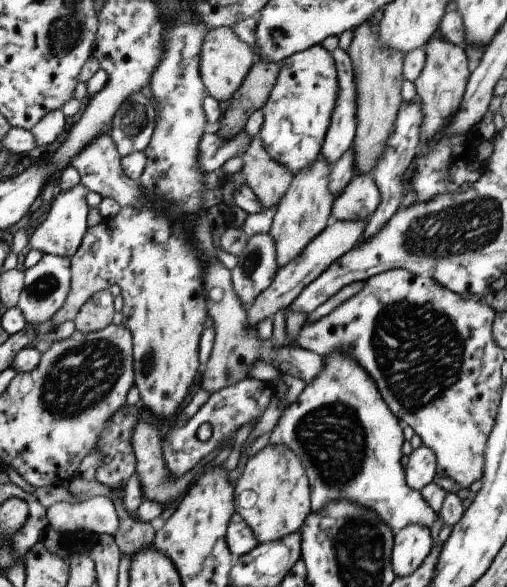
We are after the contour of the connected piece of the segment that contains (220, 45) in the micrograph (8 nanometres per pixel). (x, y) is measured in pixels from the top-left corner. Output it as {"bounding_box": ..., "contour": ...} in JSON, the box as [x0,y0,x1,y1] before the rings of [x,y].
{"bounding_box":[199,26,255,102],"contour":[[[219,26],[205,34],[201,48],[199,48],[199,78],[203,84],[206,95],[217,102],[227,102],[235,94],[247,72],[255,62],[251,48],[235,36],[231,27]]]}

